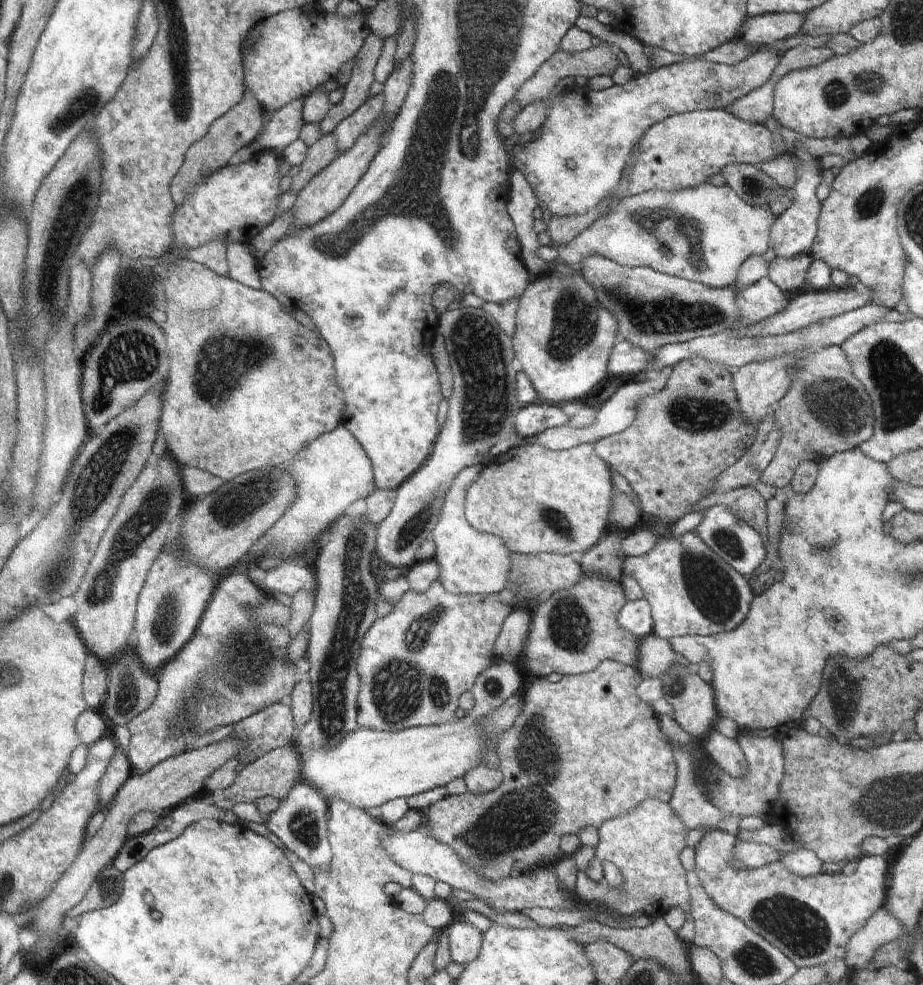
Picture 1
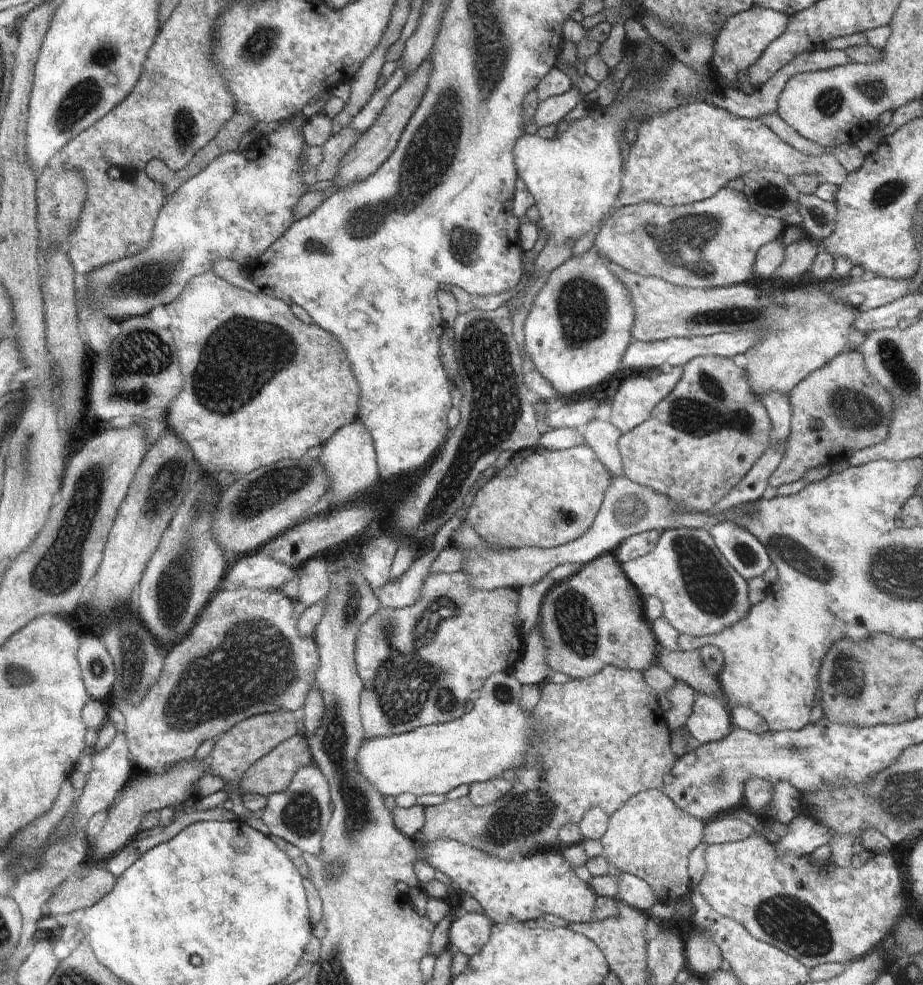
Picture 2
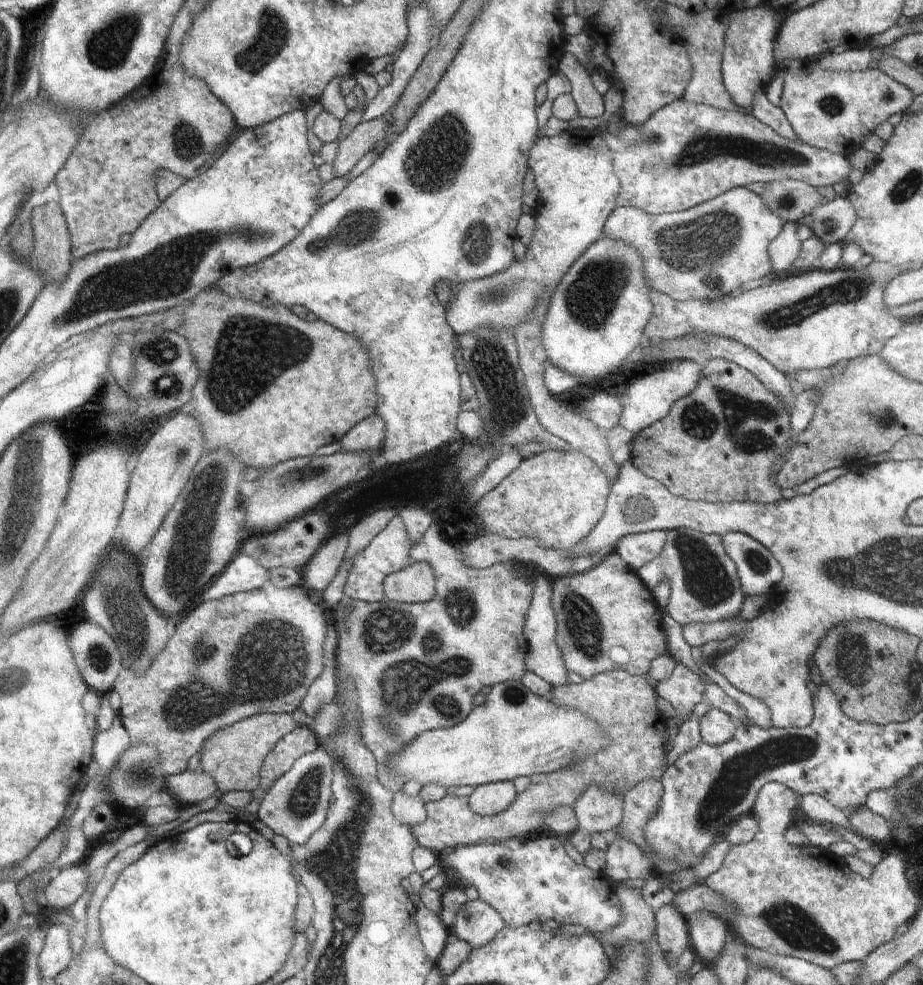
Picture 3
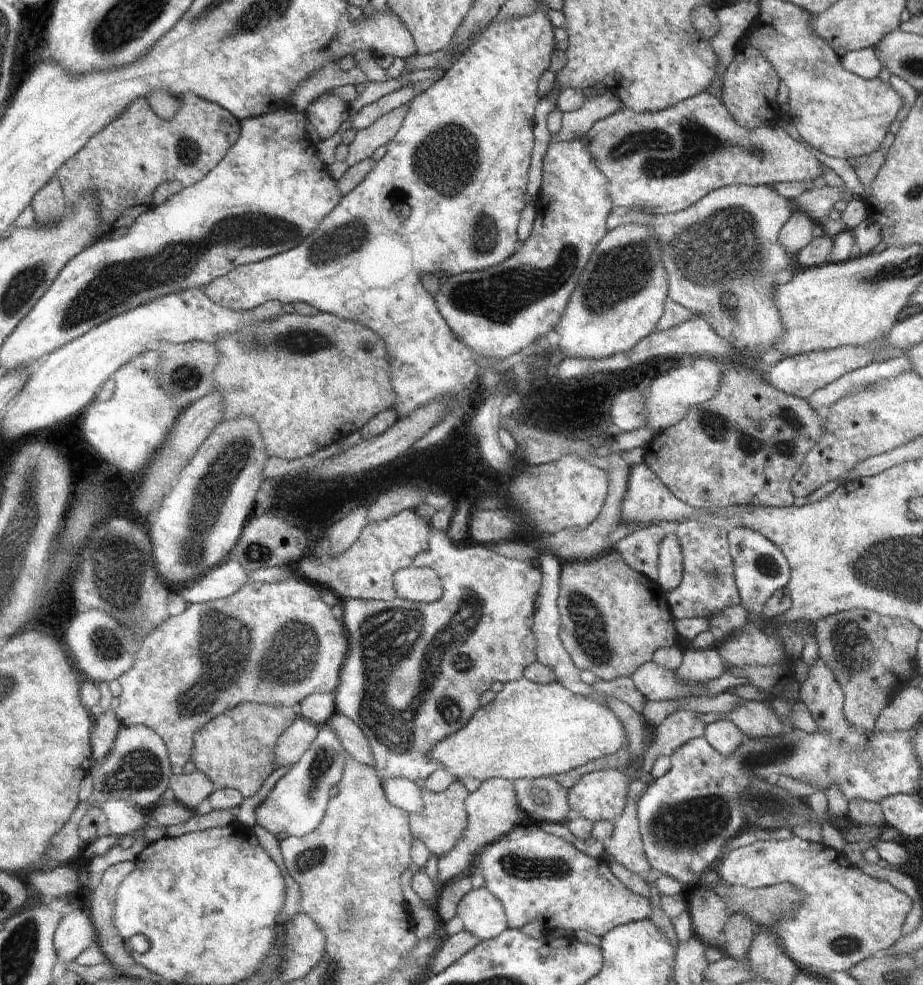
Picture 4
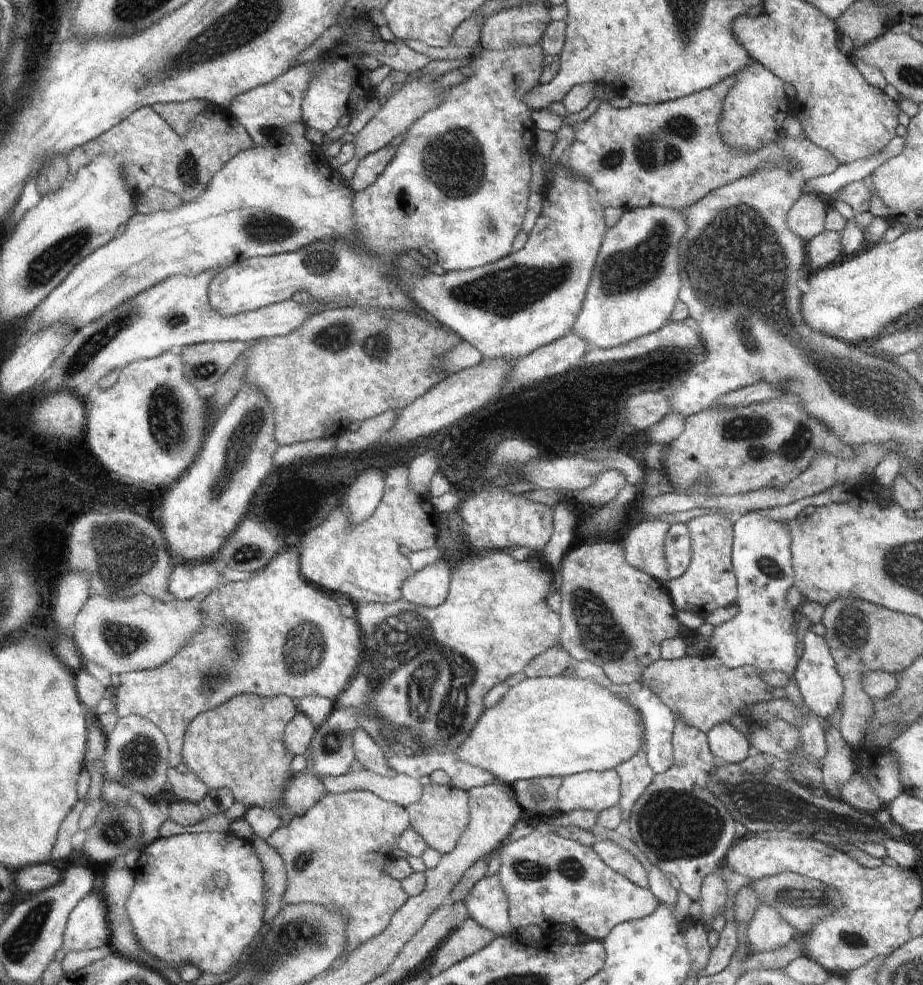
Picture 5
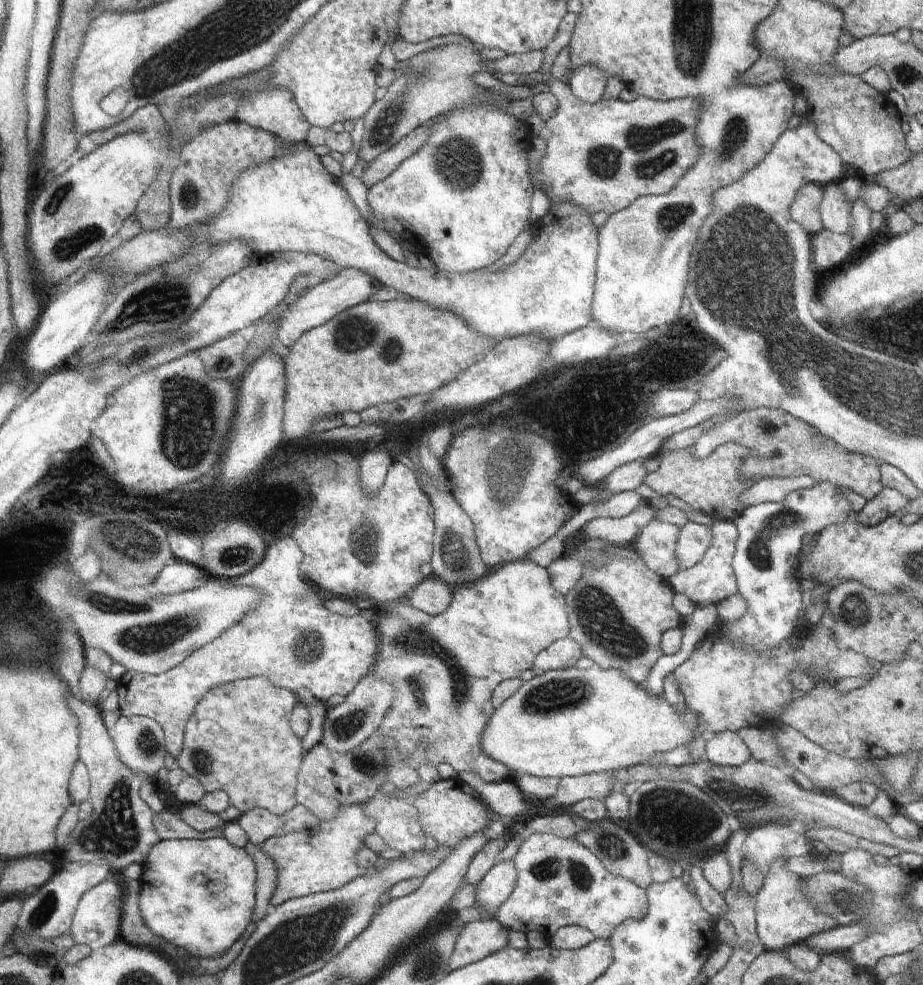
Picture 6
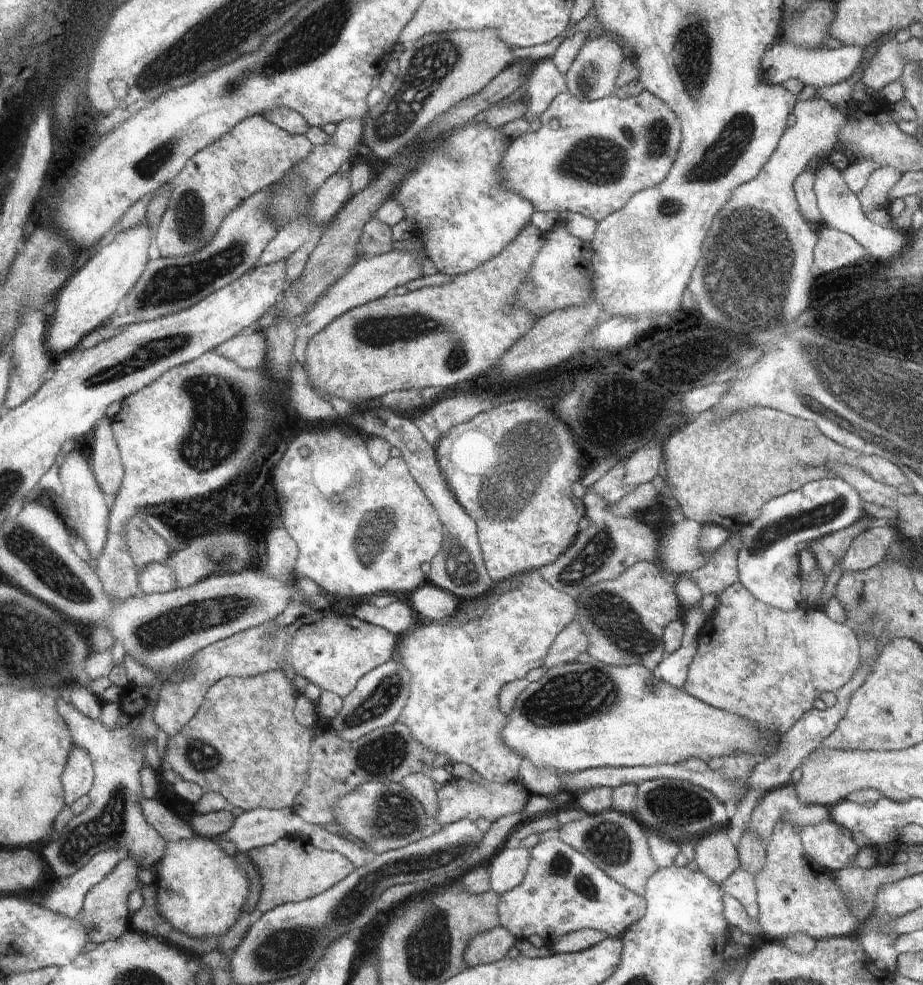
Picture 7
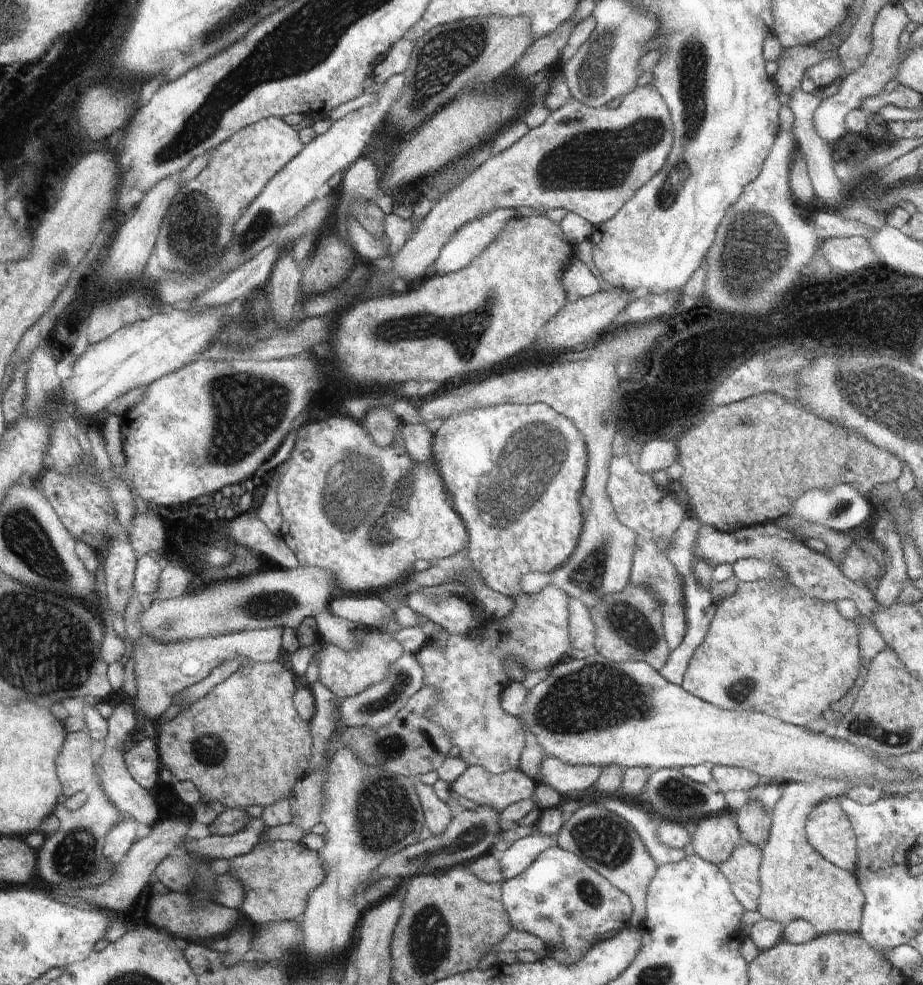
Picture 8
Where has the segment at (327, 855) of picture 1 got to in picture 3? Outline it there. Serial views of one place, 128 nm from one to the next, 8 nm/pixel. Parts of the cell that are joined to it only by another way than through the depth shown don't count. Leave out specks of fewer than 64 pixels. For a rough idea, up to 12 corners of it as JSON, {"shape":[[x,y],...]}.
{"shape":[[320,743],[260,802],[257,818],[306,844],[326,820],[334,760]]}

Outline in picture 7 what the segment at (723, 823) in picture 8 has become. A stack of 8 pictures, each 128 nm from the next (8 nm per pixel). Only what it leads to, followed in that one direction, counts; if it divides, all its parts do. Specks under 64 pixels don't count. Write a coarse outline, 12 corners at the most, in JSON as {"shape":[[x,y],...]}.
{"shape":[[726,829],[694,842],[699,872],[721,885],[739,868]]}

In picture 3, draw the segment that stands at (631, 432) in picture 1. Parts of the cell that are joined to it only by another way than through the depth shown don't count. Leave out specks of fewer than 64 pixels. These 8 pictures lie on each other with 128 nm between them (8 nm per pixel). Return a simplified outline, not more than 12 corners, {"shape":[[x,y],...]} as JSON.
{"shape":[[727,360],[635,433],[674,496],[780,502],[790,414]]}

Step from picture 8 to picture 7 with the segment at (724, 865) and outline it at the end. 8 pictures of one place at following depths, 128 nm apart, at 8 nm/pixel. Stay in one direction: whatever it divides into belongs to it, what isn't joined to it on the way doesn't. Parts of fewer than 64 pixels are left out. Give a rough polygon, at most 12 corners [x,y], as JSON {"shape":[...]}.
{"shape":[[739,868],[720,885],[759,921],[754,875]]}

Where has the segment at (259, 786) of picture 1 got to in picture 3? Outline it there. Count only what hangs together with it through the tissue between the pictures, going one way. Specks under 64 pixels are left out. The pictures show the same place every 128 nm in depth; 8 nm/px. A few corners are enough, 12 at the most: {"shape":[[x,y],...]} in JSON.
{"shape":[[297,725],[264,759],[260,787],[266,792],[297,758],[320,739]]}

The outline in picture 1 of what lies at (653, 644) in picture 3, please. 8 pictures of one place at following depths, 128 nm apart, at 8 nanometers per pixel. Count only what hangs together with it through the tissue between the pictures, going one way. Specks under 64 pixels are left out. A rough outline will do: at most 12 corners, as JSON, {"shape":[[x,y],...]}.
{"shape":[[582,574],[530,602],[530,679],[637,667],[621,583]]}

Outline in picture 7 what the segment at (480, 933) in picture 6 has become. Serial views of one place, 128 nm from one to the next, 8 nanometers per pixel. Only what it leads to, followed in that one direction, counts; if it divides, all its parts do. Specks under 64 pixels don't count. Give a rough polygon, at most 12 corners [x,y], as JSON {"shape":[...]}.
{"shape":[[500,925],[475,935],[468,967],[504,959],[516,939]]}

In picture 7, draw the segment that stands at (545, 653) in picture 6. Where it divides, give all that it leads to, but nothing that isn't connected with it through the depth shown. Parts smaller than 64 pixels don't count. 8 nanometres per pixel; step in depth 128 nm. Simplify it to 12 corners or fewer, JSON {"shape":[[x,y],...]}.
{"shape":[[574,620],[556,636],[543,667],[576,663],[589,643]]}

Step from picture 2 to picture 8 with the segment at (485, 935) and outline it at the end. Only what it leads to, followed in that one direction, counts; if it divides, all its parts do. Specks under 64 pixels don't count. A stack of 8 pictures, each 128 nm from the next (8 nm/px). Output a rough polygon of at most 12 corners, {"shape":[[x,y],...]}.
{"shape":[[537,829],[498,855],[504,881],[522,874],[556,836]]}

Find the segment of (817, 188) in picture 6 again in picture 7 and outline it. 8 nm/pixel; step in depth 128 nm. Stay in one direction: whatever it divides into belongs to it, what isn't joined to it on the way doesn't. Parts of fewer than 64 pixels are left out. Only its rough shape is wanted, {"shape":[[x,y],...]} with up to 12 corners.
{"shape":[[813,170],[803,171],[793,183],[804,221],[823,226],[814,191]]}

